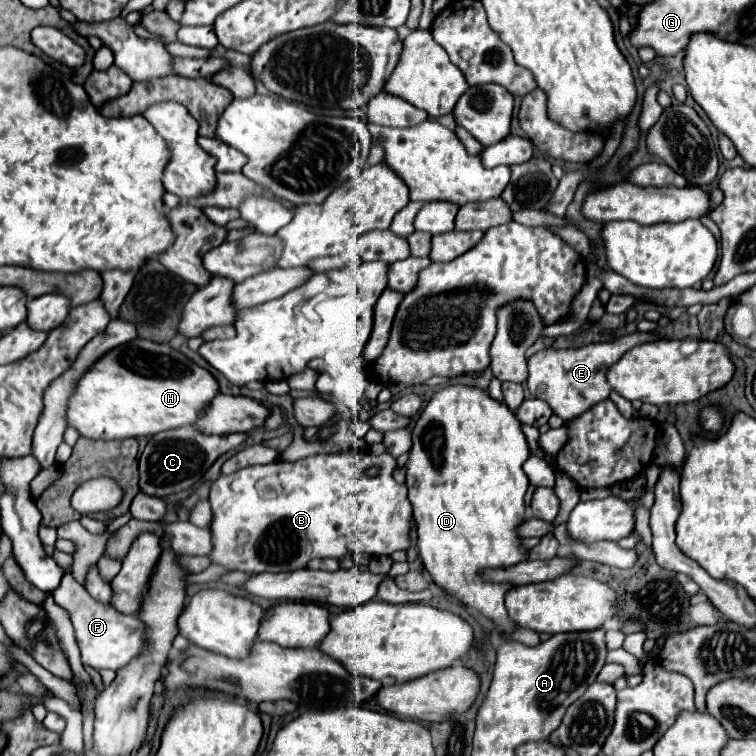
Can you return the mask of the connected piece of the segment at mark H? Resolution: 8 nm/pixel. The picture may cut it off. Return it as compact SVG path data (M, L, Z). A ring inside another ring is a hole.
M136 338L118 348L112 348L100 356L78 380L74 380L72 396L68 398L66 424L76 428L80 436L92 440L116 440L116 438L136 438L136 436L154 436L162 430L172 430L188 426L198 418L198 412L210 404L218 394L218 382L212 374L192 360L188 360L178 350L168 344L158 344L152 340Z

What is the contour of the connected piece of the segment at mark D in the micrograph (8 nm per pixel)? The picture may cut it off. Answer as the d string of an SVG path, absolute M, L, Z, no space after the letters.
M454 384L438 390L422 408L412 428L412 448L406 462L406 486L408 500L414 508L418 524L418 550L420 560L432 580L458 602L478 610L486 616L496 630L510 632L514 622L504 608L504 594L508 584L484 582L478 576L482 568L502 568L526 558L526 550L520 546L516 526L524 520L524 494L528 490L528 476L522 470L524 460L530 456L522 424L514 412L482 388Z

